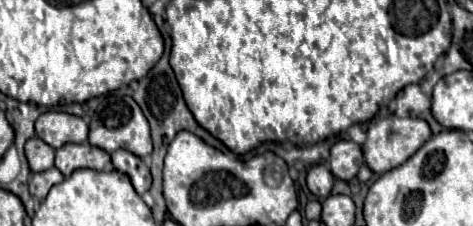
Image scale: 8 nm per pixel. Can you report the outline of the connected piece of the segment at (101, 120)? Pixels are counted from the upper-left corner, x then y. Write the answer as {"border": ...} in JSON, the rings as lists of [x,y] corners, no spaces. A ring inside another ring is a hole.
{"border":[[[110,93],[110,95],[100,99],[100,105],[90,121],[88,141],[90,141],[90,145],[100,147],[108,153],[112,153],[116,149],[128,149],[136,157],[146,157],[148,153],[152,153],[152,139],[150,139],[148,121],[146,121],[142,109],[138,107],[138,103],[128,95]]]}

